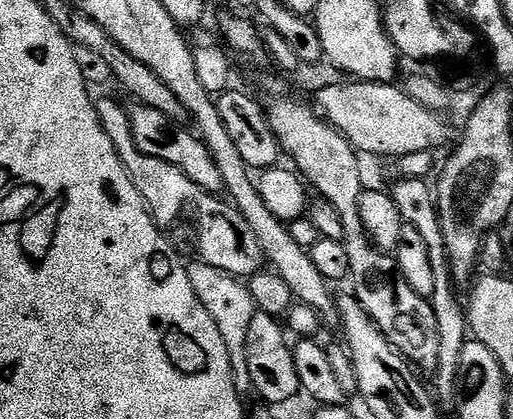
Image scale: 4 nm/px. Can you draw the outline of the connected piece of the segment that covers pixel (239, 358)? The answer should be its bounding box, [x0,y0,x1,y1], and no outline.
[188,263,258,394]

